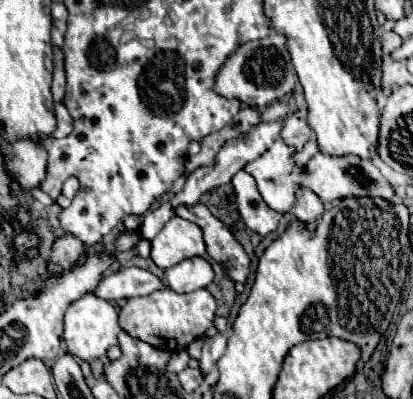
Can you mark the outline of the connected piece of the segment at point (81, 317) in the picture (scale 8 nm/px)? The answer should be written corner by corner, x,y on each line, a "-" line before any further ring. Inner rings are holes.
85,294
83,298
75,300
67,312
65,312
65,330
63,340
67,344
69,354
81,358
81,360
97,360
107,354
111,346
117,344
117,334
121,332
121,326
117,322
117,310
111,302
97,298
95,294

